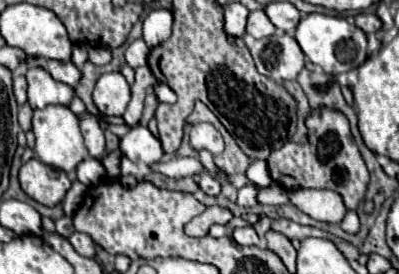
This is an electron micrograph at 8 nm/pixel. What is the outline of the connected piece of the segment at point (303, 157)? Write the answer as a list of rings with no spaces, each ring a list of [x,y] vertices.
[[[321,109],[311,113],[311,117],[307,119],[307,127],[309,127],[307,143],[303,145],[287,143],[269,155],[267,163],[269,163],[271,179],[287,191],[295,191],[295,189],[335,191],[341,195],[347,211],[357,209],[359,201],[365,197],[365,191],[367,191],[369,171],[351,137],[347,119],[339,111]]]

